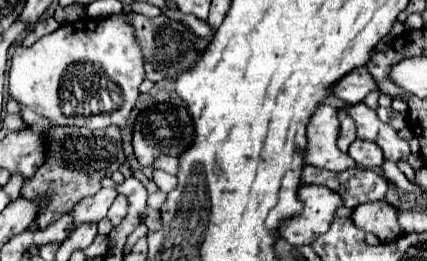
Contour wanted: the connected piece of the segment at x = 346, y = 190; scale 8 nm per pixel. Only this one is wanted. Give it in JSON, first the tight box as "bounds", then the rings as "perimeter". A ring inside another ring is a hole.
{"bounds":[301,165,389,207],"perimeter":[[[305,165],[301,179],[303,183],[325,185],[337,191],[343,197],[345,207],[357,207],[367,201],[381,201],[385,199],[385,193],[389,189],[389,183],[385,181],[383,175],[371,169],[361,169],[361,167],[335,173],[335,171],[319,169],[313,165]]]}

